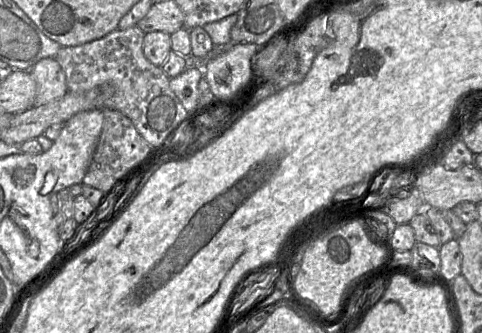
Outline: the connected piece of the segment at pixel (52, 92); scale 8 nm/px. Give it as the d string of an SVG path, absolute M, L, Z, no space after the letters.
M44 58L30 70L36 82L34 107L62 98L67 92L66 76L55 58Z

